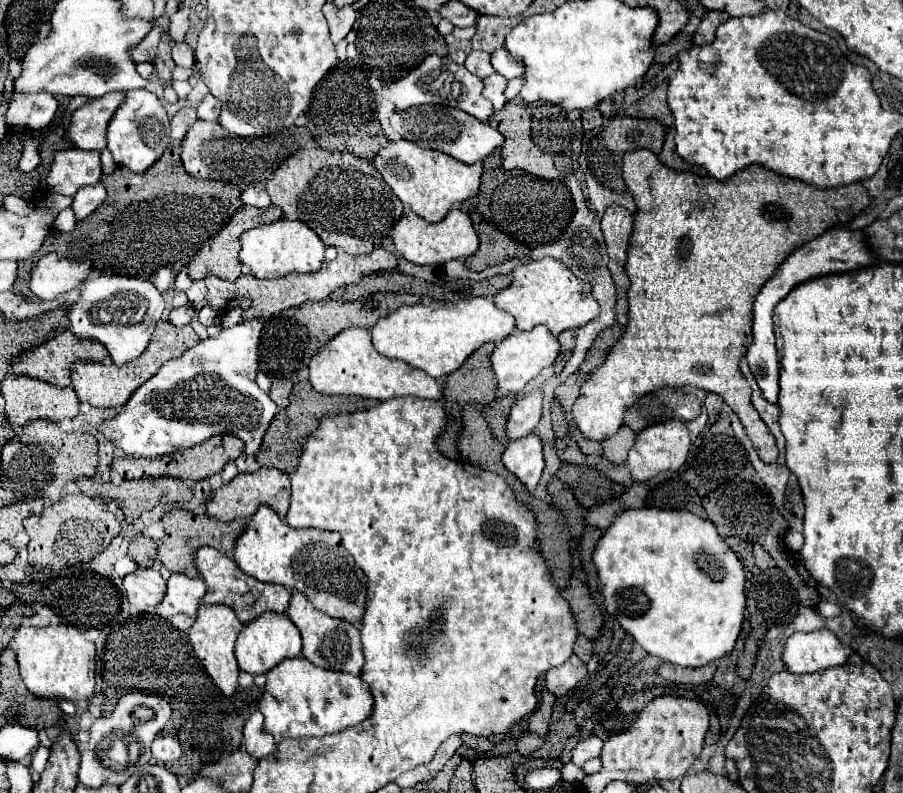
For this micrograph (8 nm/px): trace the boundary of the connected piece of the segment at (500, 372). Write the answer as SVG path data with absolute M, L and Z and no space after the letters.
M537 325L531 331L511 333L507 339L497 343L497 347L491 355L491 365L493 365L493 371L497 375L499 393L519 393L519 391L523 391L523 387L533 377L537 377L545 367L555 363L559 351L561 351L561 345L559 345L557 337L551 331L547 331L547 327L543 327L543 325Z

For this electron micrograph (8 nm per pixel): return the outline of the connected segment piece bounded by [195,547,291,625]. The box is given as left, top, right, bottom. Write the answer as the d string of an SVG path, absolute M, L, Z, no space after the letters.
M201 547L195 553L195 561L197 561L197 569L199 569L201 577L207 583L207 595L203 597L203 603L207 603L207 605L223 603L223 605L231 607L237 613L239 621L245 623L245 625L249 621L257 619L259 615L267 613L267 611L273 611L273 613L285 613L287 611L289 601L291 601L291 589L279 587L279 585L261 583L261 581L249 577L247 573L243 573L237 567L233 557L221 553L221 551L215 551L211 547Z

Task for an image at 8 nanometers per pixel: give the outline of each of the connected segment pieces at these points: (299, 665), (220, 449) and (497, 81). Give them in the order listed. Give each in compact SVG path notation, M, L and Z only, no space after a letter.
M295 657L279 663L267 673L259 709L265 715L265 731L277 741L323 737L365 721L373 711L373 695L367 683L357 675L327 671L303 657Z
M217 435L207 439L205 443L199 443L195 447L189 447L187 451L177 451L175 455L165 455L159 459L115 459L113 471L119 473L123 479L143 479L143 477L175 477L183 481L203 481L207 477L213 477L225 469L229 461L235 461L243 453L243 441L233 435Z
M493 73L489 77L483 79L485 81L485 89L483 89L483 95L487 95L487 99L493 103L495 109L501 109L507 99L505 99L505 87L507 87L507 79L503 79L503 75L499 73Z

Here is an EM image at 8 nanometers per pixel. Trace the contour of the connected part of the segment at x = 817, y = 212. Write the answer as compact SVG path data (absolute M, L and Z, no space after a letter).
M647 149L623 157L623 179L637 205L625 267L631 279L629 325L605 363L583 383L581 395L573 405L577 427L587 439L603 441L619 431L627 407L639 397L661 387L693 385L723 397L741 419L761 461L775 463L779 457L775 437L751 405L751 387L739 371L739 359L745 355L747 343L751 341L751 299L755 299L759 287L771 279L775 267L779 267L795 247L819 237L835 225L849 223L851 217L859 215L871 203L871 195L867 201L863 183L843 185L837 187L837 191L817 189L759 165L741 169L725 181L697 177L695 173L679 173L665 167L659 163L657 155Z

